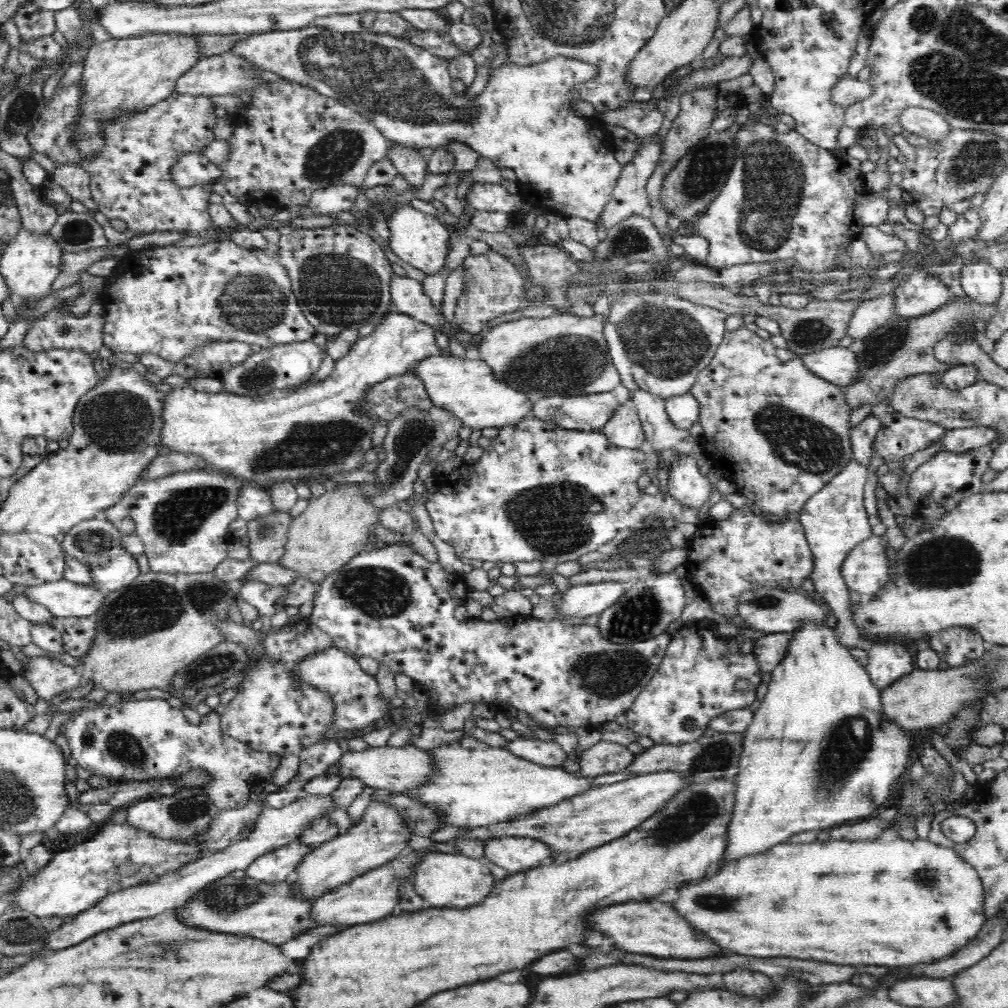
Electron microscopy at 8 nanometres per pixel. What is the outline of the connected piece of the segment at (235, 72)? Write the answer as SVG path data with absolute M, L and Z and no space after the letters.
M230 52L224 54L216 54L209 57L200 57L198 62L194 62L192 68L184 70L184 74L180 74L180 78L176 78L174 90L177 93L192 95L192 96L224 96L224 94L236 94L238 90L249 92L254 90L260 82L260 78L256 77L262 74L262 71L254 69L252 63L246 61L238 55Z

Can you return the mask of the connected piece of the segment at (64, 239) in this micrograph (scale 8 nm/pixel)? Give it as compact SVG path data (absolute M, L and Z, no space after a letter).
M70 210L60 211L59 218L48 235L60 246L62 254L80 254L93 248L107 246L104 229L88 214Z

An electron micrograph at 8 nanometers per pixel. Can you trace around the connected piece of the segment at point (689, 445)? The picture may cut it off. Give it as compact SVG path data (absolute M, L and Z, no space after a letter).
M628 390L629 400L638 410L647 439L656 453L672 448L676 454L687 452L696 456L703 452L702 439L692 437L688 429L673 428L665 410L665 399L644 390Z

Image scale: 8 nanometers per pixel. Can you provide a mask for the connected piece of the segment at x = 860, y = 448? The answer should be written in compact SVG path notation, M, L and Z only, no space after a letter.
M872 413L864 418L862 422L852 426L851 428L851 449L853 457L860 464L868 466L873 456L872 442L876 436L877 430L880 430L881 420Z

